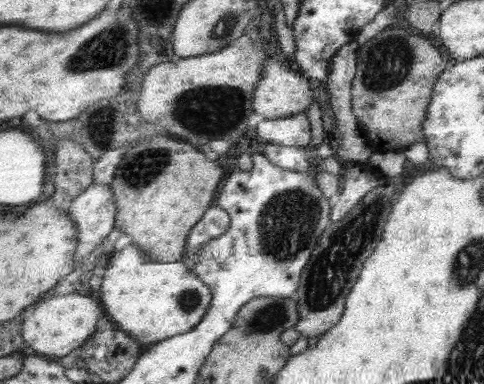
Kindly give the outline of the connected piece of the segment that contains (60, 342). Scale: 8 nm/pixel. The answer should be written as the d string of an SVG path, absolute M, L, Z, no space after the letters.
M85 292L83 295L79 293L70 293L67 295L60 295L50 300L39 303L37 307L34 307L34 313L27 318L23 323L23 337L25 341L37 352L37 355L44 357L58 358L69 355L73 349L79 349L85 345L90 338L97 332L97 323L99 319L106 316L105 309L98 299L98 297Z

